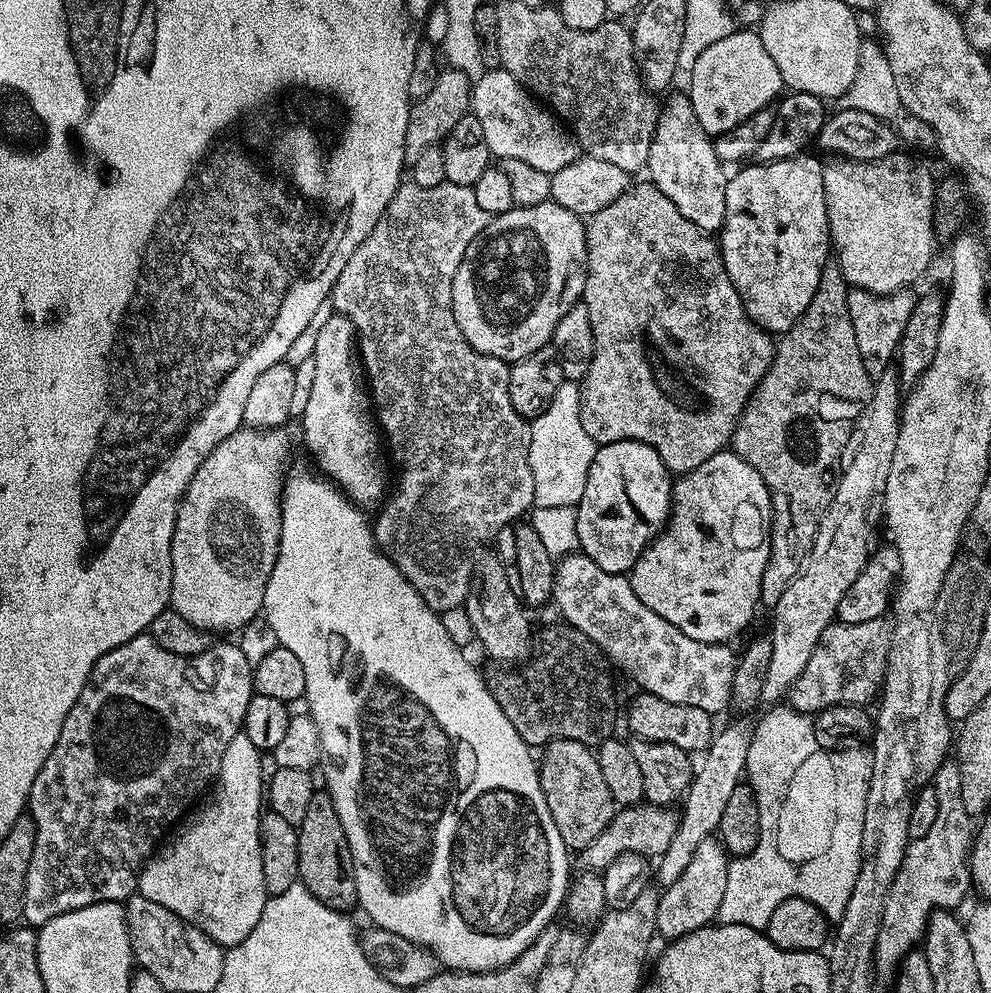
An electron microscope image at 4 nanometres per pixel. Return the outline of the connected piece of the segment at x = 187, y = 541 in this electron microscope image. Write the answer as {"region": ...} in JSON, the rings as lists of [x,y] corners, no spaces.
{"region":[[[244,426],[240,431],[230,434],[230,438],[223,440],[205,458],[202,466],[194,474],[190,486],[184,492],[183,499],[180,500],[174,524],[174,538],[172,539],[172,602],[170,608],[171,611],[182,614],[182,618],[186,618],[186,622],[190,622],[196,628],[203,628],[209,634],[232,631],[235,633],[261,615],[266,594],[266,582],[270,582],[270,570],[274,570],[274,562],[278,558],[278,546],[280,545],[280,489],[282,473],[289,463],[288,436],[284,432],[286,431],[283,427],[255,430]]]}

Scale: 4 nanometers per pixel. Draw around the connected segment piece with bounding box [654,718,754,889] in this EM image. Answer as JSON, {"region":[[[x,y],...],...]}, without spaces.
{"region":[[[740,718],[737,724],[726,725],[721,732],[719,729],[703,753],[704,761],[701,764],[699,761],[695,769],[692,785],[682,797],[684,810],[680,810],[678,814],[680,818],[678,830],[670,846],[666,846],[666,850],[654,864],[654,880],[655,883],[660,883],[661,889],[674,886],[674,882],[678,882],[678,878],[685,872],[690,858],[694,858],[694,850],[698,850],[699,844],[717,835],[730,794],[734,794],[734,790],[742,783],[742,777],[745,775],[746,754],[750,754],[754,728],[751,723],[748,725],[744,720],[747,719]]]}

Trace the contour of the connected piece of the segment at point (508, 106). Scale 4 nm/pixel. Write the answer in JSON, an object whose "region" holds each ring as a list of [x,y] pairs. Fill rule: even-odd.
{"region":[[[502,66],[484,71],[482,76],[474,81],[470,112],[478,118],[478,122],[482,122],[482,134],[486,134],[486,146],[490,146],[493,157],[500,160],[526,162],[526,166],[534,166],[534,170],[551,174],[562,170],[564,166],[570,166],[570,162],[574,162],[582,154],[571,131],[547,107],[537,103],[528,89],[518,83]]]}

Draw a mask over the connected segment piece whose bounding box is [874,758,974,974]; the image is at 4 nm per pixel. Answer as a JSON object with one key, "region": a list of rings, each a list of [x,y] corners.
{"region":[[[955,759],[944,761],[930,781],[931,787],[938,794],[938,815],[934,818],[934,826],[930,826],[924,837],[909,843],[906,854],[902,858],[902,866],[894,878],[894,886],[890,886],[890,894],[886,894],[886,906],[882,910],[882,926],[878,930],[878,942],[874,950],[874,967],[877,973],[895,973],[905,956],[923,941],[924,931],[928,928],[928,919],[937,910],[956,910],[968,896],[968,888],[973,887],[972,871],[968,868],[968,853],[972,850],[974,839],[974,818],[966,814],[966,806],[962,803],[962,774]]]}

